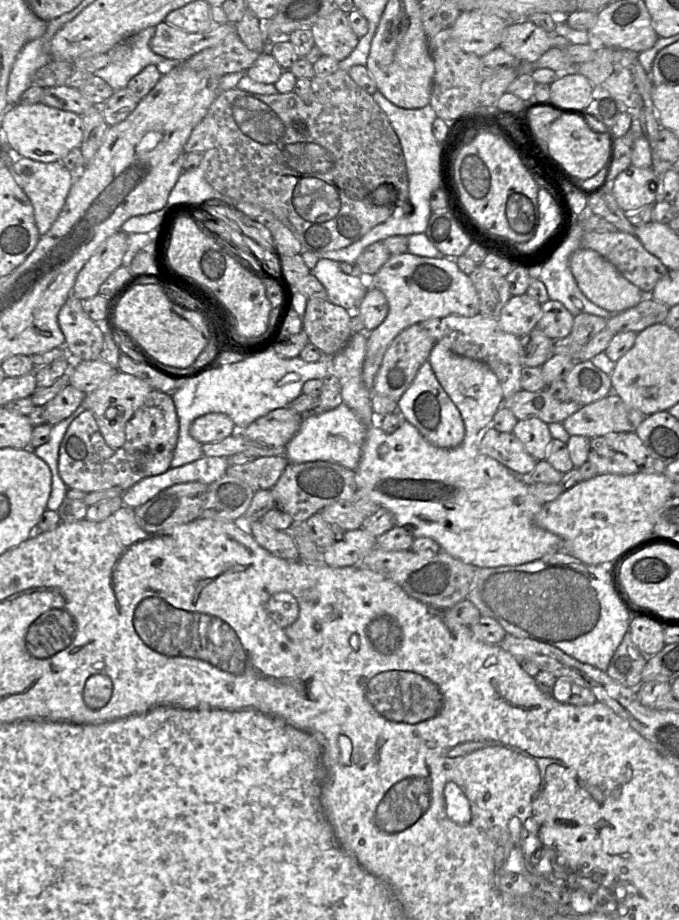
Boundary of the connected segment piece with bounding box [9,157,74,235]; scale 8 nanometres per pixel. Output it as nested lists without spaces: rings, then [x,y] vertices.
[[[16,157],[14,162],[9,160],[9,171],[33,206],[34,219],[39,234],[45,234],[58,217],[65,203],[74,182],[74,175],[59,161],[44,163],[25,157]]]

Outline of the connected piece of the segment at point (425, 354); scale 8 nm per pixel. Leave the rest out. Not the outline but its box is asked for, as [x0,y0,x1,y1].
[372,324,435,402]

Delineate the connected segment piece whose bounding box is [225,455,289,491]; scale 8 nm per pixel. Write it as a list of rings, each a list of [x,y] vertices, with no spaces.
[[[285,455],[260,457],[240,465],[230,465],[227,476],[239,478],[255,491],[271,489],[289,464]]]

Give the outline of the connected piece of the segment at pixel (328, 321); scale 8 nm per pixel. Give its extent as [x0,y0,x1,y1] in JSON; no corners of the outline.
[302,299,352,356]

